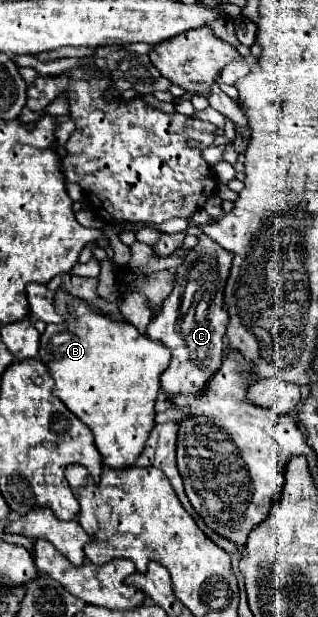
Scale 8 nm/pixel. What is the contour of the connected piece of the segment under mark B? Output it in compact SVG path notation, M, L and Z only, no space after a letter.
M62 287L56 289L54 305L58 309L70 309L62 323L46 325L46 331L40 337L38 359L48 363L50 375L54 377L54 395L66 403L94 433L96 447L108 467L128 467L134 465L136 457L144 449L144 443L154 427L154 403L160 389L160 375L168 367L170 349L160 341L142 335L132 323L110 317L108 313L92 307L90 303L70 295Z

